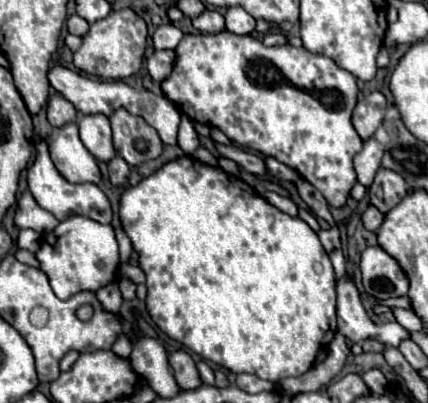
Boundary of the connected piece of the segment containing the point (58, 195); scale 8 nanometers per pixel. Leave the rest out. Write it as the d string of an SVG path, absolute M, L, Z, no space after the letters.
M42 138L36 144L36 160L28 168L26 182L28 182L28 190L34 196L34 200L38 202L38 206L42 206L44 210L50 210L58 220L66 220L70 216L86 216L100 224L110 224L110 220L112 220L110 202L96 184L70 184L64 176L60 176L60 172L54 168L54 164L50 160L46 138Z

